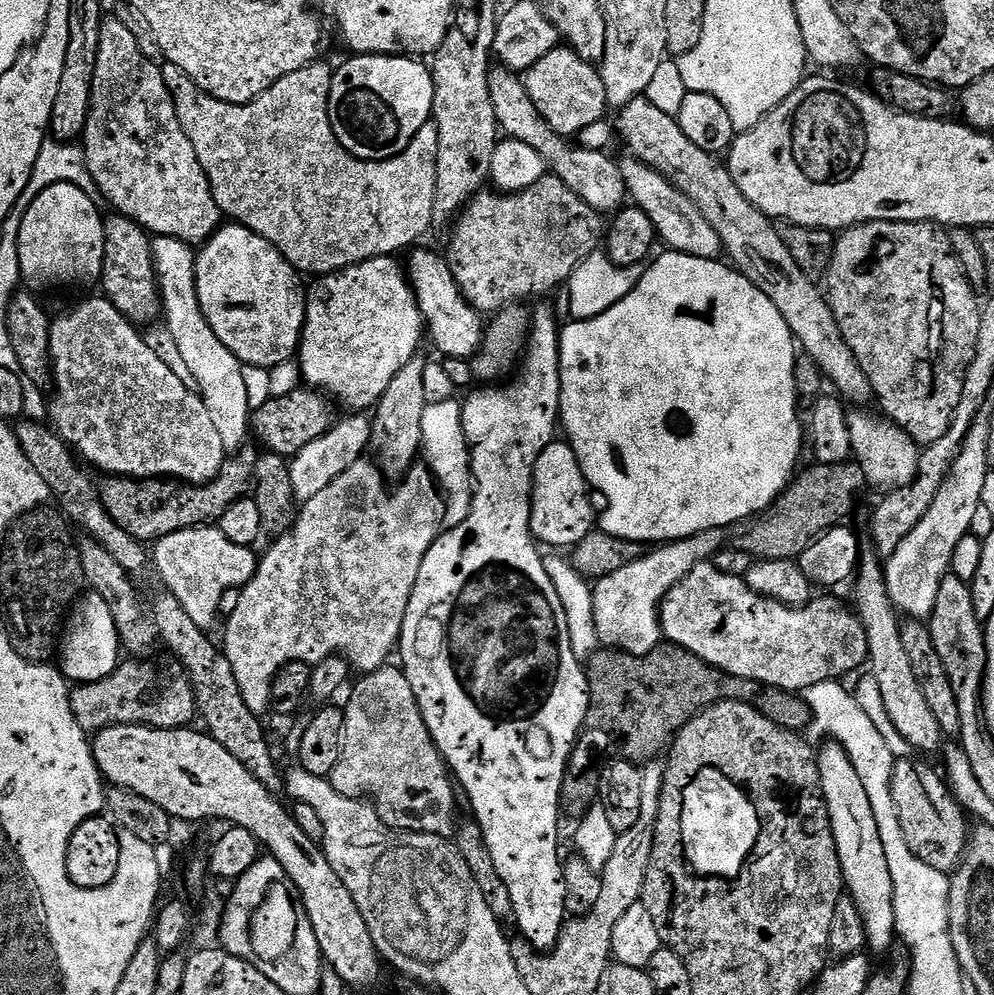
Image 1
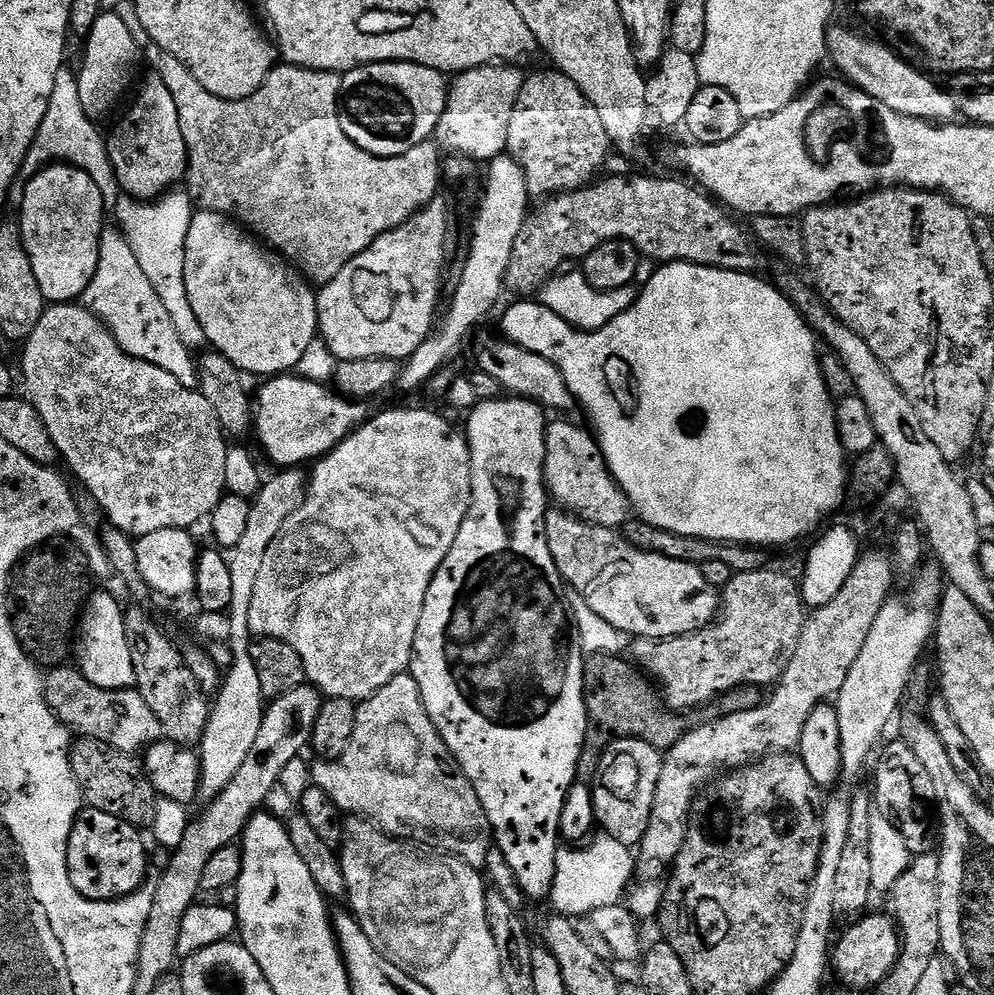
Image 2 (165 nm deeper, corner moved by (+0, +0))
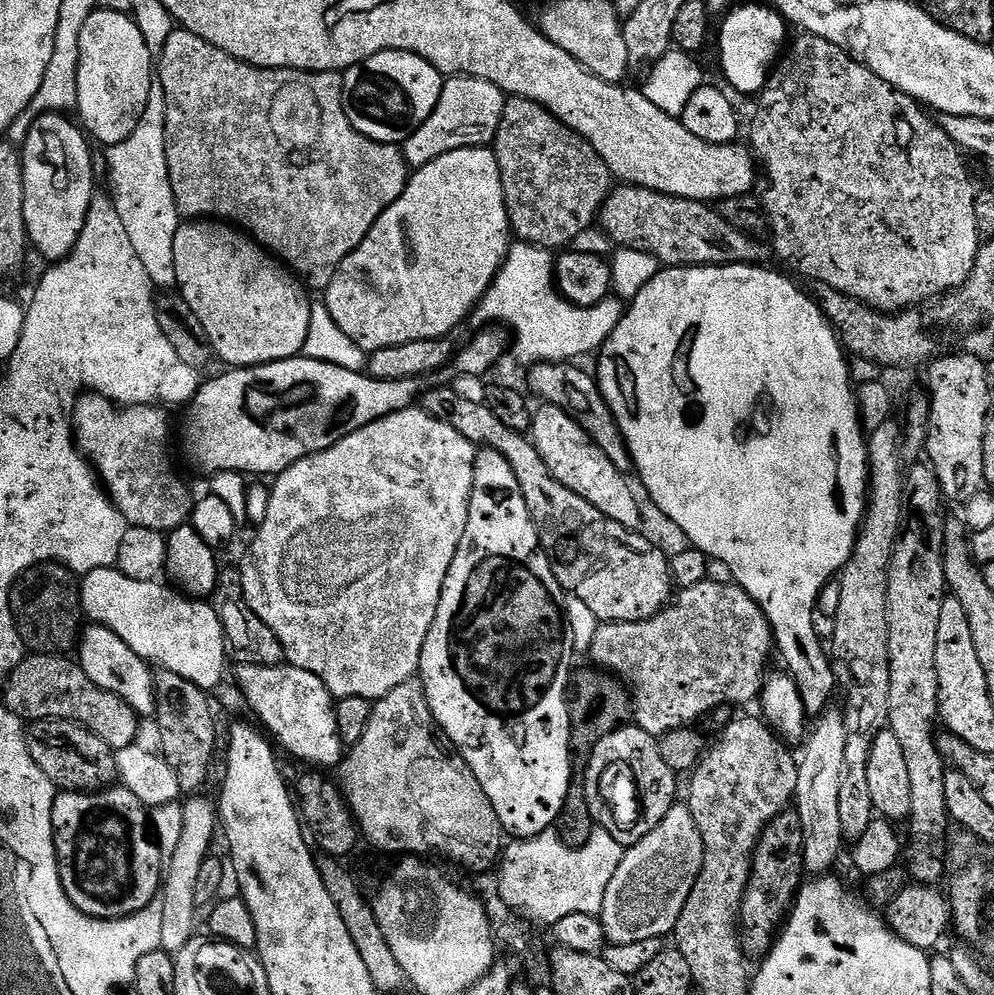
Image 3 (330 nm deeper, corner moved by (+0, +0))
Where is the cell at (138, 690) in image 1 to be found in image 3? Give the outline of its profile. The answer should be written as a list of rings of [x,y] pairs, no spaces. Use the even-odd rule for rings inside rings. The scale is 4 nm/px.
[[[29,655],[13,670],[7,684],[3,685],[2,692],[4,692],[2,703],[25,722],[68,720],[72,724],[78,724],[81,728],[93,732],[114,750],[130,747],[137,743],[136,735],[140,732],[141,717],[137,716],[133,708],[126,702],[122,702],[122,698],[118,698],[118,694],[110,694],[106,690],[94,686],[94,682],[90,682],[90,678],[82,671],[79,663],[68,656]]]

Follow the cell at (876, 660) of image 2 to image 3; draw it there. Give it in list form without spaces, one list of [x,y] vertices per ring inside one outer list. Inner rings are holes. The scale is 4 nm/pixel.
[[[829,711],[819,717],[820,724],[811,729],[807,737],[808,749],[799,757],[798,790],[794,810],[802,822],[804,839],[804,867],[809,873],[824,874],[840,856],[840,847],[846,843],[842,830],[842,817],[838,804],[842,802],[842,782],[846,762],[846,726],[839,711]]]

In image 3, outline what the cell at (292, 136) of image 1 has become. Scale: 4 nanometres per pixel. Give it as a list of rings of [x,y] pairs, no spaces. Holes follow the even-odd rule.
[[[174,30],[168,40],[166,40],[165,48],[158,55],[158,88],[159,91],[160,88],[164,91],[162,107],[164,110],[164,137],[166,138],[166,162],[168,163],[168,173],[170,174],[170,186],[174,190],[174,202],[176,203],[176,209],[180,211],[181,217],[215,218],[217,221],[227,222],[229,225],[243,230],[261,248],[271,252],[273,256],[283,261],[309,289],[320,288],[320,290],[326,290],[330,286],[330,282],[334,278],[334,274],[336,273],[336,269],[339,268],[340,263],[364,241],[366,234],[370,234],[374,222],[378,222],[380,215],[394,202],[398,202],[398,198],[403,194],[404,187],[407,186],[410,179],[410,165],[405,160],[403,151],[397,145],[379,144],[378,141],[366,138],[358,130],[354,130],[354,126],[344,109],[344,77],[335,72],[297,72],[291,68],[253,68],[250,64],[241,64],[239,60],[234,59],[233,56],[226,54],[222,50],[218,50],[218,46],[206,42],[201,36],[195,36],[193,32]]]

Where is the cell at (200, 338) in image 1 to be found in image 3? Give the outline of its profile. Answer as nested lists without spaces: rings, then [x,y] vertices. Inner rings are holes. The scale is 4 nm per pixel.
[[[148,107],[146,114],[142,114],[142,122],[138,122],[138,130],[134,130],[126,142],[111,145],[107,149],[106,159],[106,180],[112,183],[110,195],[126,226],[126,235],[134,246],[134,254],[138,254],[138,262],[146,266],[146,274],[157,289],[175,289],[174,238],[182,217],[176,209],[174,190],[170,186],[163,107]]]

